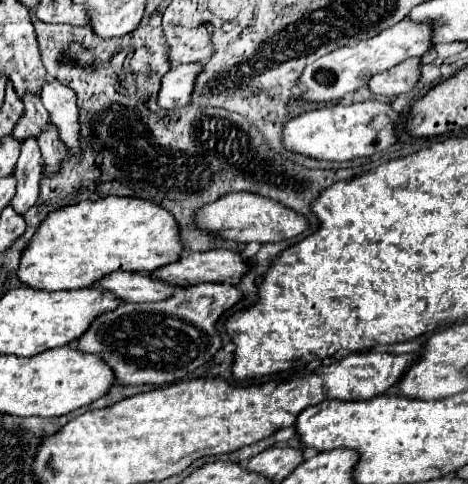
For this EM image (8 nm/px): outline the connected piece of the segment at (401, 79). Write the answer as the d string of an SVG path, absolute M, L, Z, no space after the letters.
M412 57L402 61L398 67L392 67L384 73L378 73L370 79L370 91L374 95L384 95L384 97L392 97L392 95L400 95L400 93L408 93L414 89L414 85L418 83L422 71L420 71L420 59Z

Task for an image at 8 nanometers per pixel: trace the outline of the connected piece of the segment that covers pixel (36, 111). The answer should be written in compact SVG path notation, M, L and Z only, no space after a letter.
M26 95L22 97L22 103L26 107L26 113L12 133L18 143L20 139L28 139L28 137L38 139L38 135L46 131L46 123L48 123L48 111L42 107L42 99L38 95Z

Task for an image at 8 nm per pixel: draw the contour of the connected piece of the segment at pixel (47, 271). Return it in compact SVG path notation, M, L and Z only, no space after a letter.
M104 197L52 211L22 253L18 277L44 291L86 289L114 271L152 273L176 263L184 251L176 219L156 203L136 197Z

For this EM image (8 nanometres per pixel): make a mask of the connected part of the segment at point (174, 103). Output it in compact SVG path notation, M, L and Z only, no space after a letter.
M186 63L168 71L162 79L158 105L164 109L176 109L188 105L190 95L194 91L194 83L202 71L204 67L200 63Z

